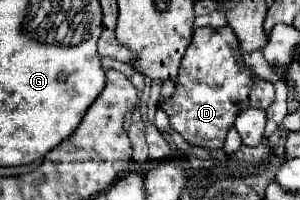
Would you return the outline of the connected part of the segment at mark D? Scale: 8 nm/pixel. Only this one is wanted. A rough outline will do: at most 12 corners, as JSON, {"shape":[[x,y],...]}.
{"shape":[[200,27],[162,103],[184,141],[222,147],[272,83],[244,69],[230,27]]}

